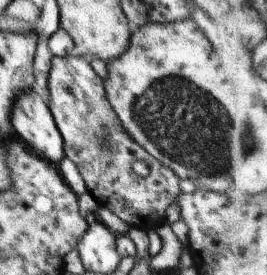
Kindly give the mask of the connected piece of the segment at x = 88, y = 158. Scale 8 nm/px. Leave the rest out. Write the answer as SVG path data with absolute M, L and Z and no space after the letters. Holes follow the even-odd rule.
M69 54L65 57L54 56L48 79L50 90L49 108L57 128L63 137L65 156L73 161L81 173L89 193L104 207L107 207L131 228L151 231L166 224L166 209L181 194L180 178L169 167L154 159L141 145L138 145L125 131L107 100L103 79L95 72L90 61L84 56ZM142 161L148 165L146 177L134 173L132 163Z

